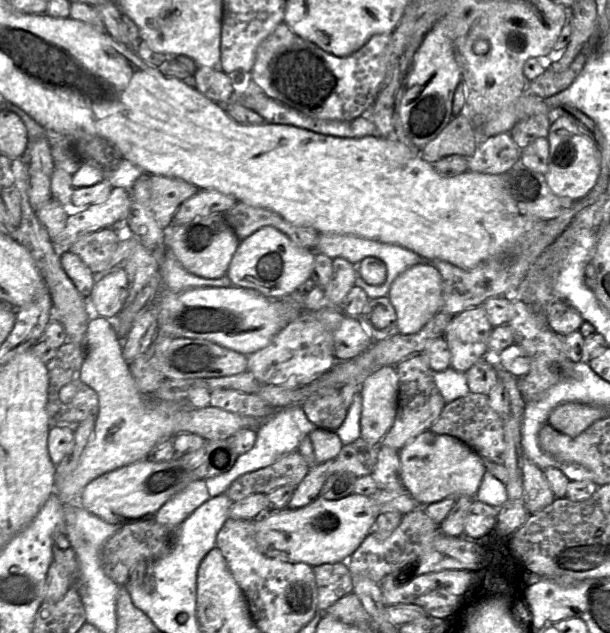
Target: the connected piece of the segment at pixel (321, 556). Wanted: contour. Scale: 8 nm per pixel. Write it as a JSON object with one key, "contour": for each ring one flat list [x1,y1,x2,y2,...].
{"contour":[[352,493,337,500,318,496,305,507,283,508,257,519,255,542,265,556,311,567,346,562,373,530,378,507,371,496]]}

